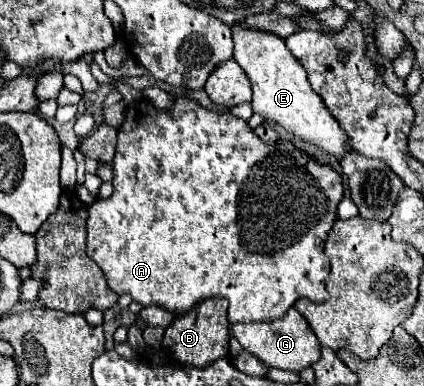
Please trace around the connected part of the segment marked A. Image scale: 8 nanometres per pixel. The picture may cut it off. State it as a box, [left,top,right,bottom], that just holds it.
[87,97,343,321]

